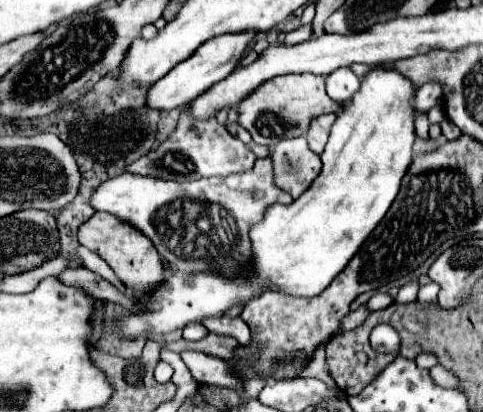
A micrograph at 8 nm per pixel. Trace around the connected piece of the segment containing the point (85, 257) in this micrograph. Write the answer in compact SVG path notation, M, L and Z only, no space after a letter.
M83 246L78 247L77 254L80 256L87 269L102 276L102 278L109 281L122 293L125 292L125 286L118 279L109 265L99 255Z

